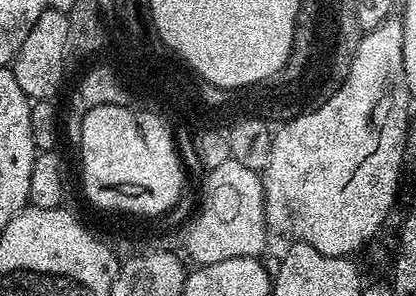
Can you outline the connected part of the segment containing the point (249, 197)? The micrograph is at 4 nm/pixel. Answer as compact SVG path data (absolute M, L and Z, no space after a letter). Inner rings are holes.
M230 159L222 166L207 171L206 181L202 184L202 201L197 201L196 211L186 220L182 232L182 244L186 247L185 255L195 261L195 265L215 264L228 258L261 257L266 248L266 199L262 189L262 178L257 171L242 166L240 162Z

